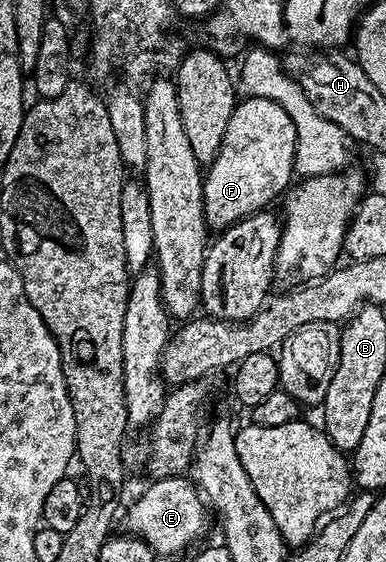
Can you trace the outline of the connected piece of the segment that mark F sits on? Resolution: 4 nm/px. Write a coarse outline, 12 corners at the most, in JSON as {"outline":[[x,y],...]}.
{"outline":[[273,102],[235,105],[205,167],[221,232],[291,189],[296,128]]}

